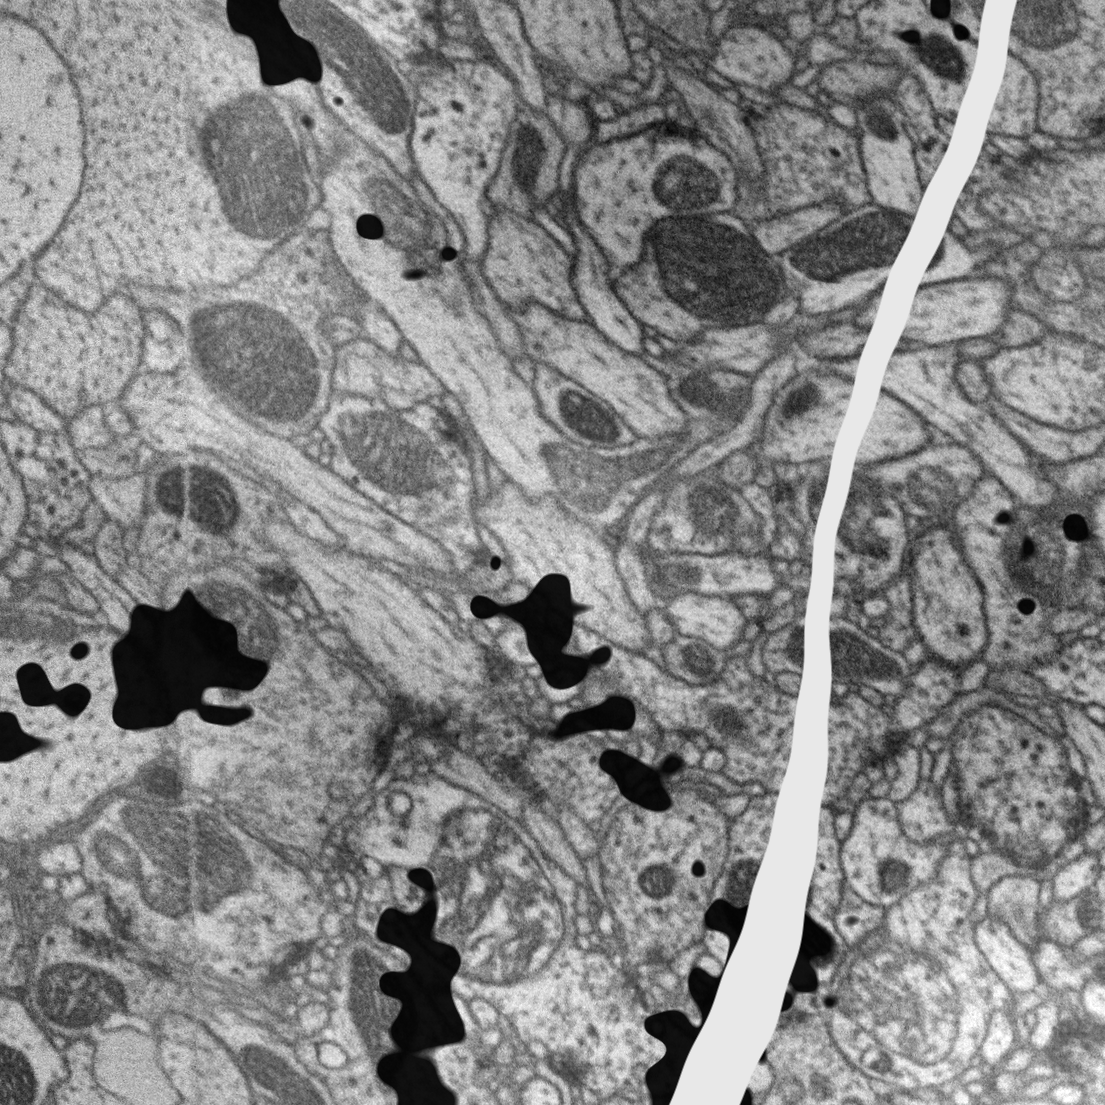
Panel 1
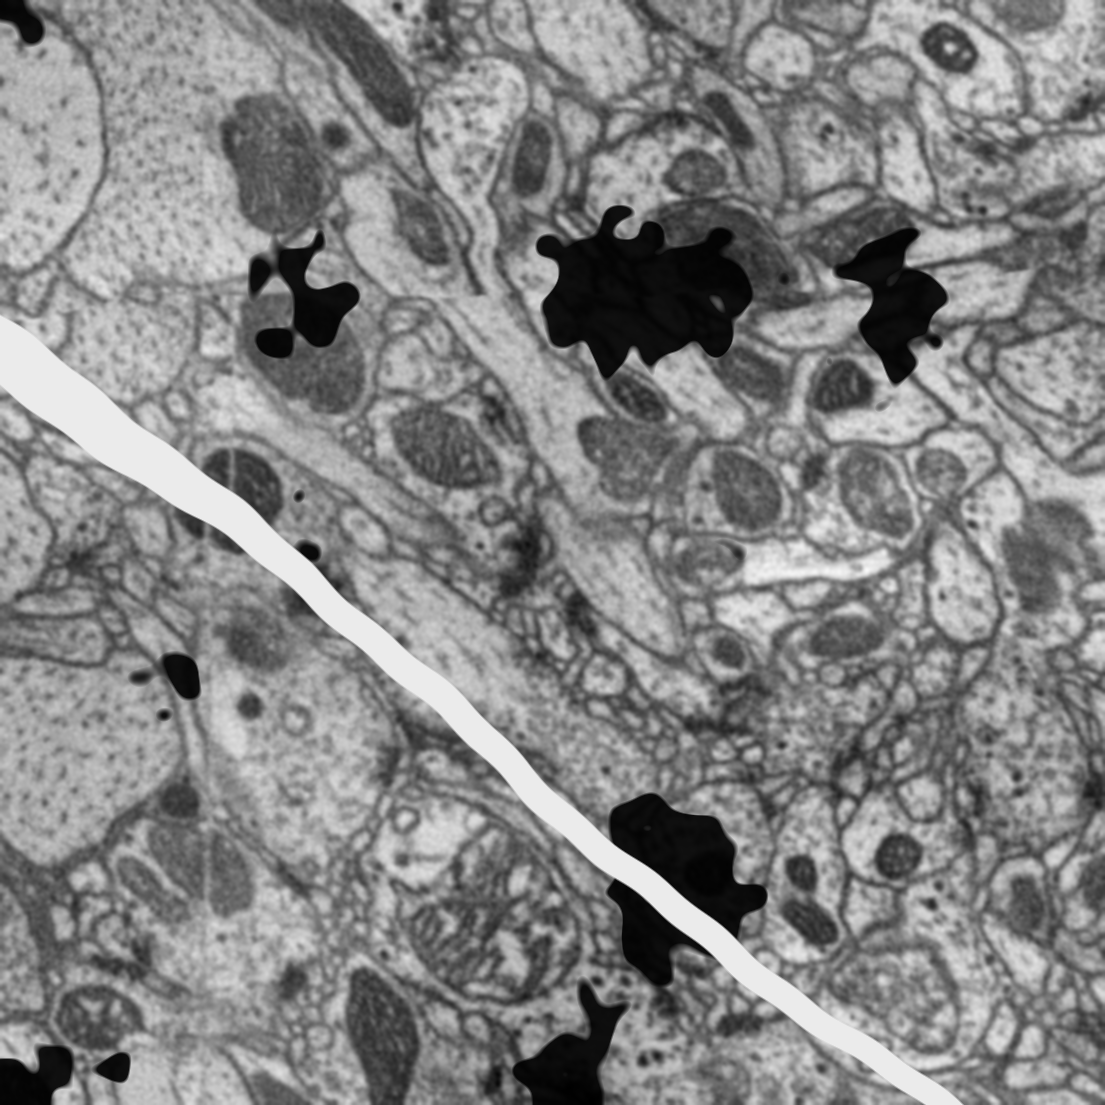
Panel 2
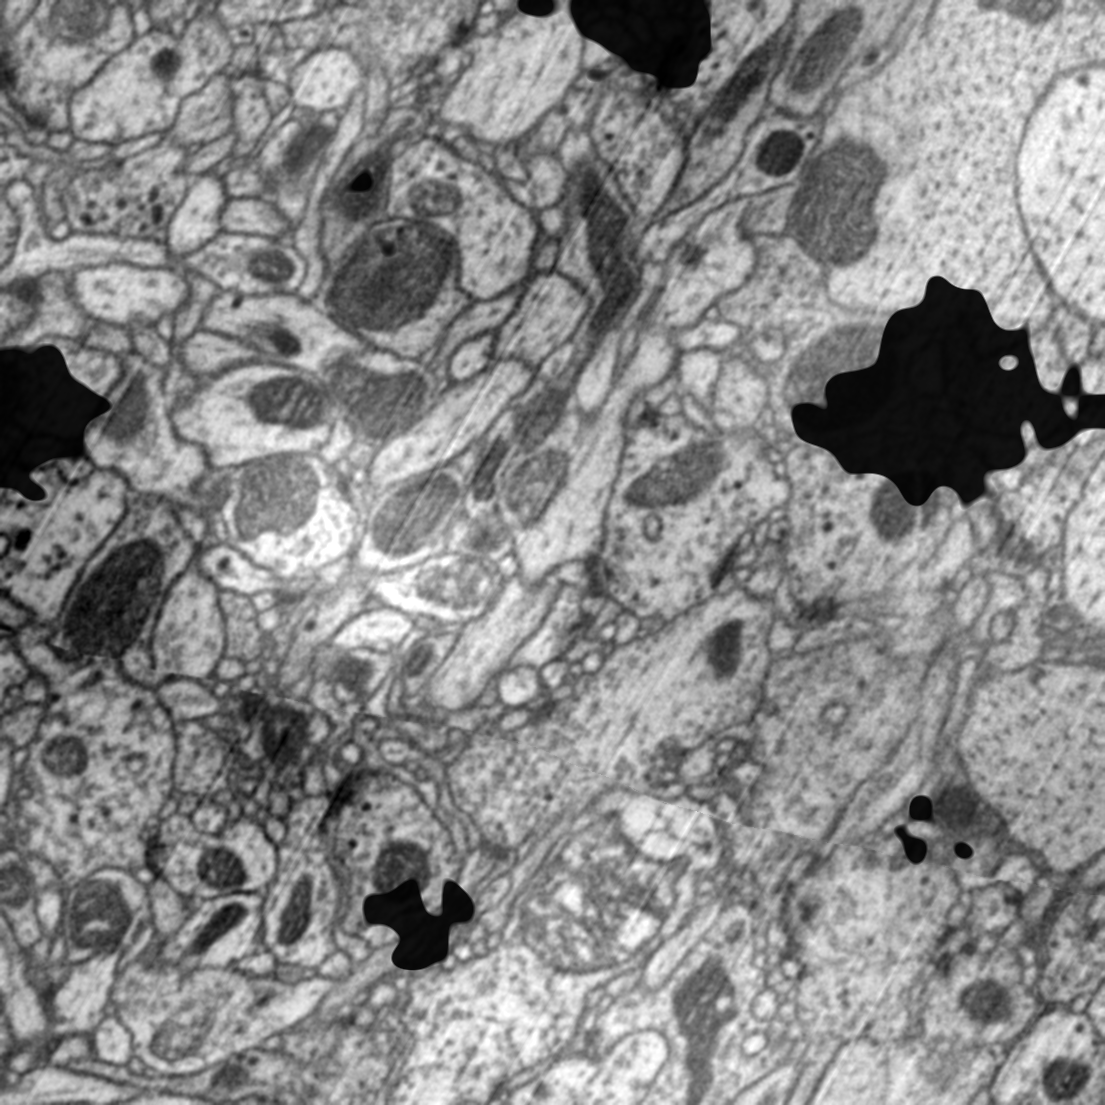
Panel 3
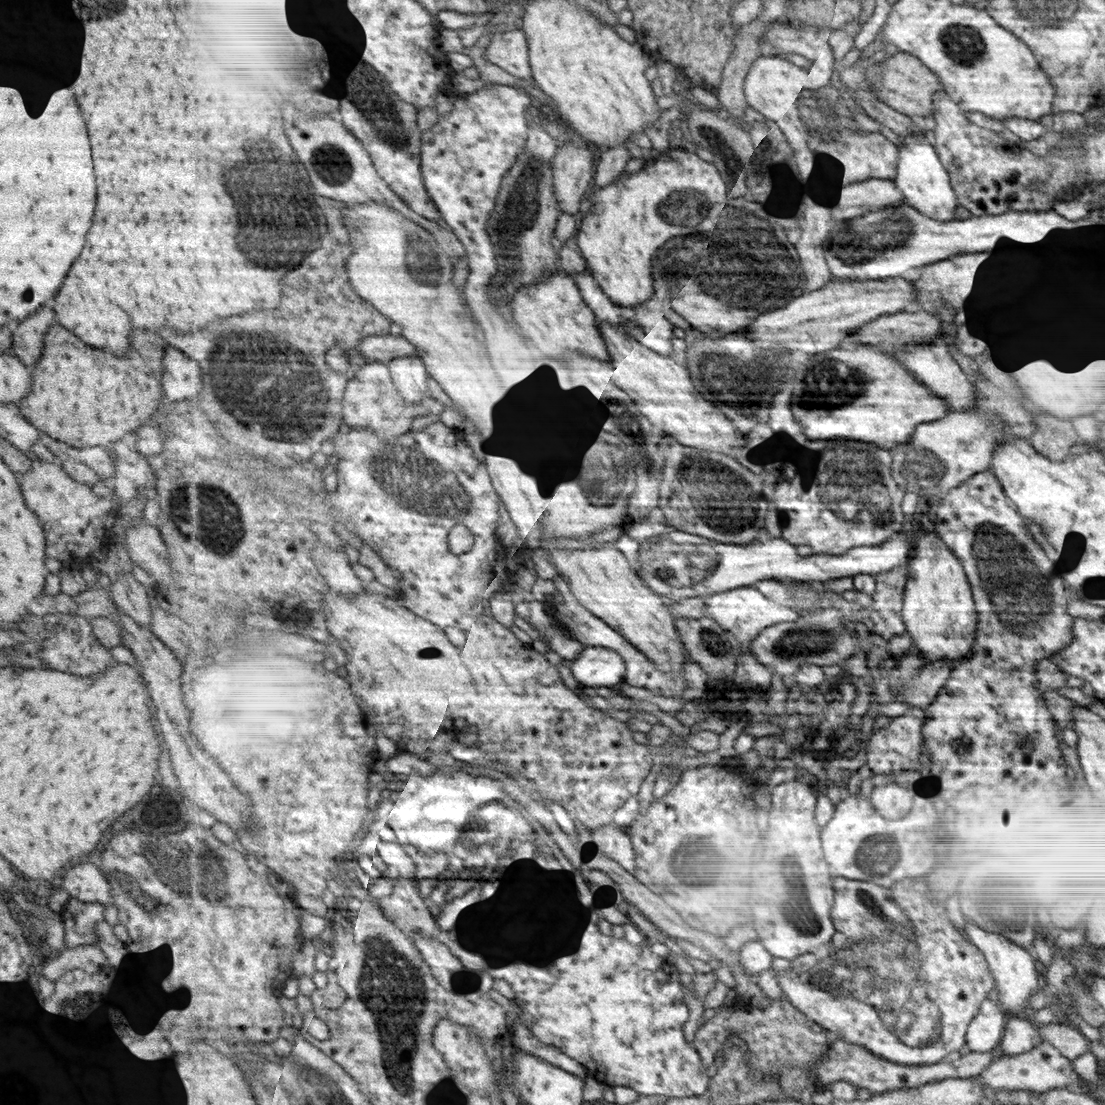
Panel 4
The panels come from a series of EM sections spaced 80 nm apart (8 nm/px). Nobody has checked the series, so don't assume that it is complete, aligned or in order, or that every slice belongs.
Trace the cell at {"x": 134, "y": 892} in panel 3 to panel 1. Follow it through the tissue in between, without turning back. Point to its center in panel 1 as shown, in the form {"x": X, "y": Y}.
{"x": 1013, "y": 899}

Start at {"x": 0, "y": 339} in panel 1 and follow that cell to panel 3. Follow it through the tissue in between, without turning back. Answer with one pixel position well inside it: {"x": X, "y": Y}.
{"x": 1101, "y": 378}

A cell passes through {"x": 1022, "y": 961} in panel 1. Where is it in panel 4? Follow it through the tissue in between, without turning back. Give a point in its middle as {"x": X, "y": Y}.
{"x": 1014, "y": 976}

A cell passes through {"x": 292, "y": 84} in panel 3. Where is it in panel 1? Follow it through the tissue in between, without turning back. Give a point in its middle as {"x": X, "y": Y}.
{"x": 747, "y": 54}

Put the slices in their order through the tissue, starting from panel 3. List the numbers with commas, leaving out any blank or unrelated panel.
3, 4, 2, 1

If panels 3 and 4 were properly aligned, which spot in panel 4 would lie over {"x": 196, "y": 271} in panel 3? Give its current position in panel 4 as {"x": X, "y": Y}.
{"x": 932, "y": 251}

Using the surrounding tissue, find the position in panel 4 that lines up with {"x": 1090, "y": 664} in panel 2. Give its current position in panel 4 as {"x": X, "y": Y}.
{"x": 1063, "y": 672}

